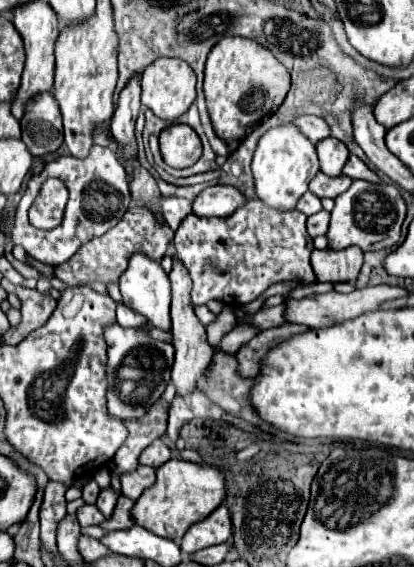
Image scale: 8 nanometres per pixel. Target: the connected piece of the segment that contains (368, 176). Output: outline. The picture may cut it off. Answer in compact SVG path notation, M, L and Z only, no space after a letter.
M350 155L350 159L346 161L346 165L342 169L342 175L350 177L350 179L362 179L362 181L370 181L370 183L380 183L380 177L374 171L370 171L366 167L366 163L360 161L356 155Z

